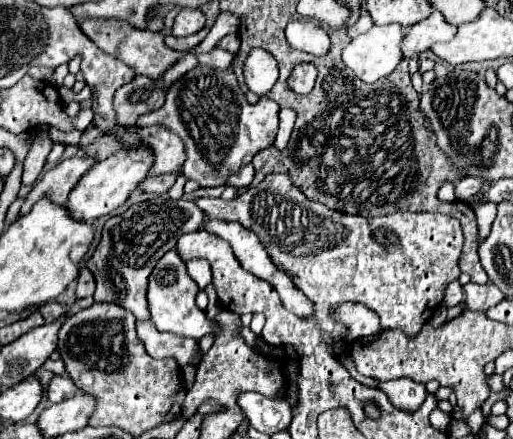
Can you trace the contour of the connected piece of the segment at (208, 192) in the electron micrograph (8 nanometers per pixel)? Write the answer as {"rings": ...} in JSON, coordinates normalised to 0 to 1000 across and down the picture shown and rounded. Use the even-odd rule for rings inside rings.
{"rings":[[[415,426],[415,428],[388,428],[384,435],[376,440],[365,440],[365,444],[357,444],[357,453],[365,453],[365,458],[376,458],[376,453],[384,453],[384,449],[415,449],[425,451],[433,444],[439,426]]]}

